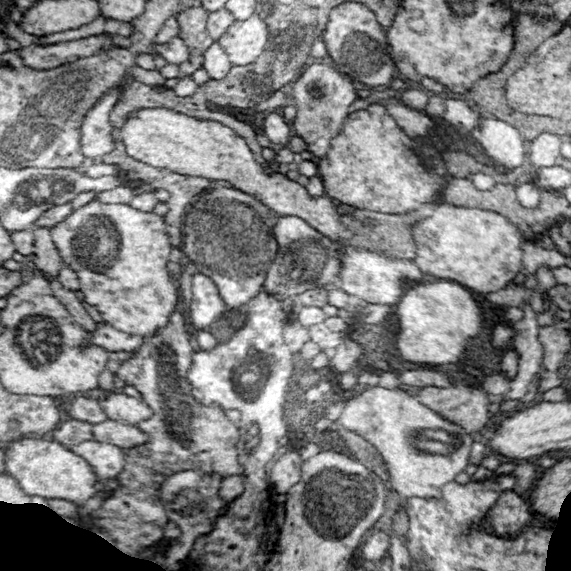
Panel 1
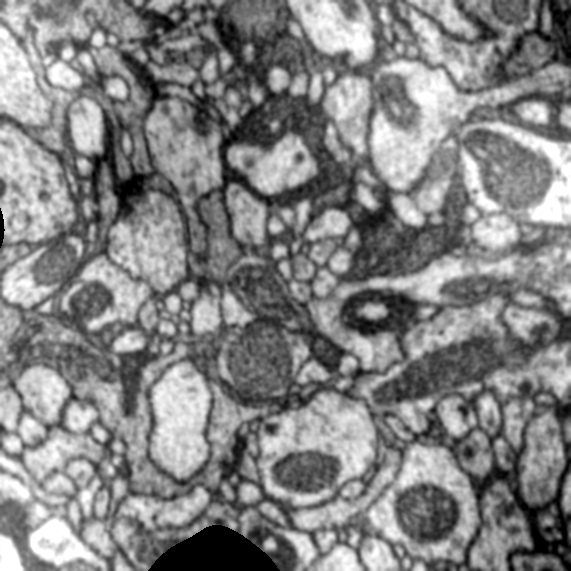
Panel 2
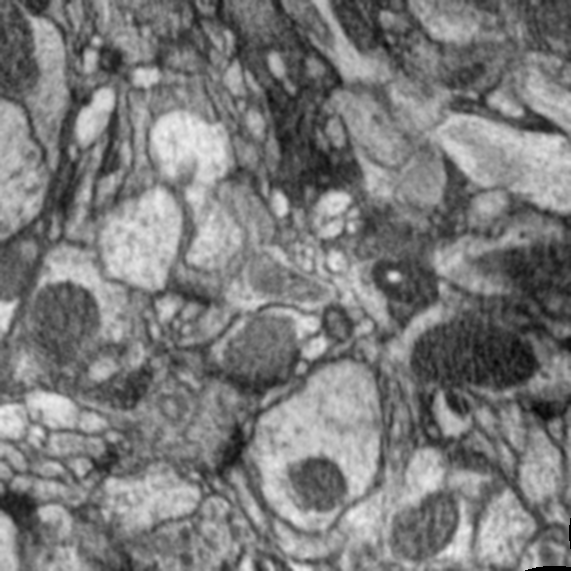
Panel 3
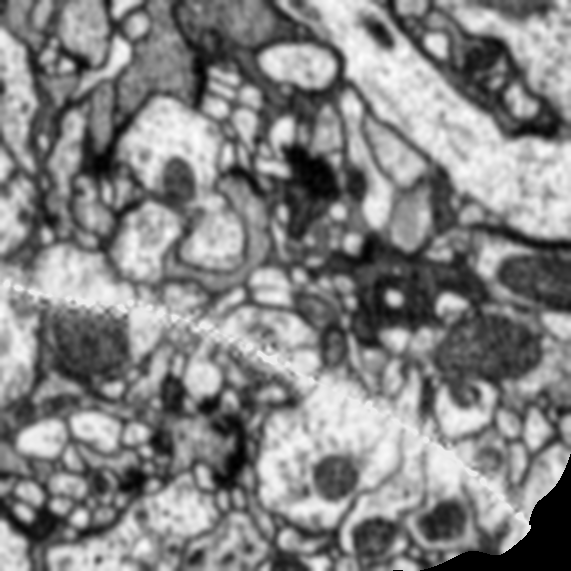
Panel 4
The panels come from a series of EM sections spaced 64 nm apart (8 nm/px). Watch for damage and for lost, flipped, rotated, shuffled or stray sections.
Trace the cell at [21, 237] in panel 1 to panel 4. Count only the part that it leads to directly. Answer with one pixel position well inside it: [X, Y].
[347, 565]

